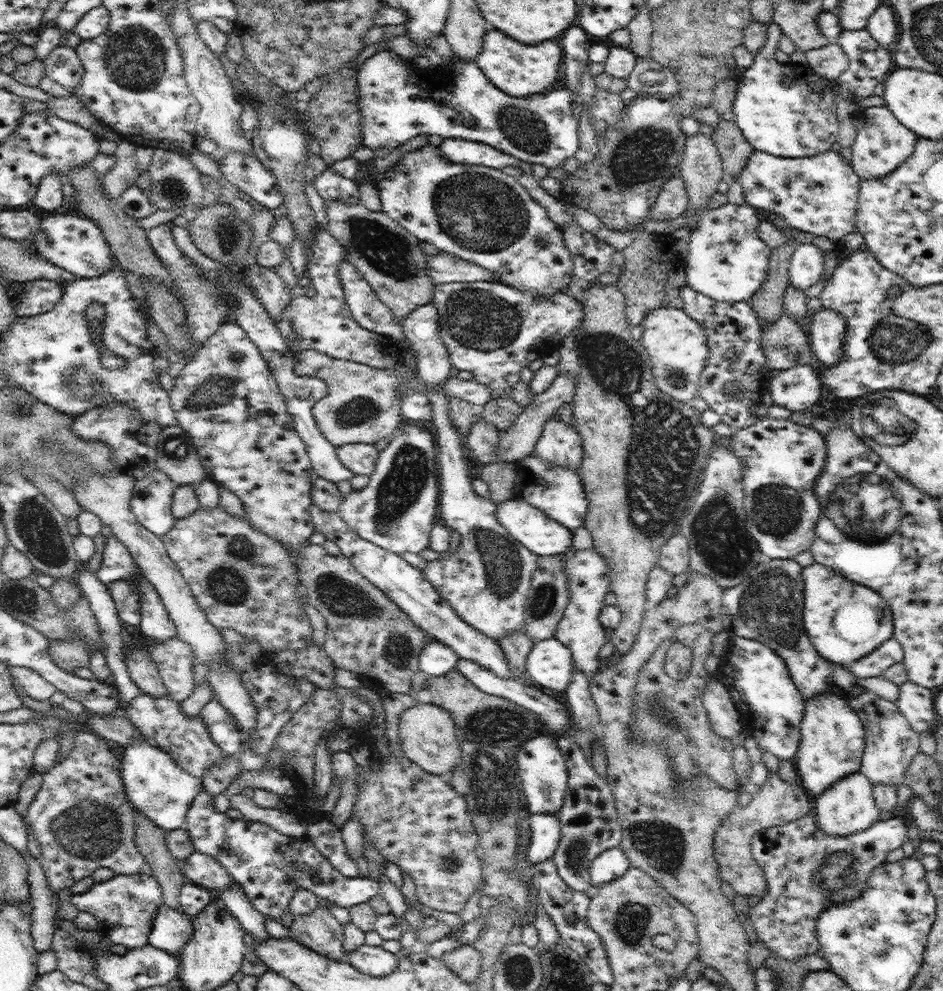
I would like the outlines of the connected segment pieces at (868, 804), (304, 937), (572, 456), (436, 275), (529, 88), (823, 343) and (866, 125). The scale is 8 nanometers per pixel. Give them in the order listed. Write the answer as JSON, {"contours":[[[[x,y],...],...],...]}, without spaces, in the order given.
{"contours":[[[[854,772],[826,788],[819,796],[814,798],[813,814],[820,825],[820,829],[828,835],[856,834],[870,828],[879,820],[880,808],[876,805],[873,795],[872,782],[860,772]]],[[[316,906],[312,912],[294,916],[290,932],[292,939],[332,960],[345,959],[343,924],[327,907]]],[[[551,417],[532,452],[552,467],[568,468],[579,472],[582,464],[582,439],[573,424]]],[[[444,252],[436,256],[430,256],[429,276],[435,285],[451,282],[495,281],[492,272],[486,271],[478,264]]],[[[496,30],[496,32],[486,34],[475,62],[492,84],[495,84],[502,92],[508,96],[524,98],[524,96],[548,93],[553,89],[552,83],[556,82],[562,59],[563,52],[558,40],[556,44],[552,40],[544,40],[544,44],[540,46],[528,46]]],[[[821,308],[813,315],[809,331],[810,346],[824,367],[833,368],[840,363],[846,338],[846,318]]],[[[887,106],[861,109],[856,118],[859,121],[858,132],[851,148],[851,165],[861,180],[884,178],[884,176],[892,174],[914,152],[914,146],[919,136],[900,124]]]]}

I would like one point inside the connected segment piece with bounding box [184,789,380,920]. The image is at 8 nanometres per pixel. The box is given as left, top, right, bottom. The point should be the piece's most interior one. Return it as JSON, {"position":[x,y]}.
{"position":[270,867]}

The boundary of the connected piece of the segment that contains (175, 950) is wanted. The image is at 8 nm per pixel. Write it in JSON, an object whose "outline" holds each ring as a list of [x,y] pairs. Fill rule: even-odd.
{"outline":[[[162,904],[154,917],[149,943],[171,955],[179,956],[192,933],[192,915],[180,914],[174,908]]]}

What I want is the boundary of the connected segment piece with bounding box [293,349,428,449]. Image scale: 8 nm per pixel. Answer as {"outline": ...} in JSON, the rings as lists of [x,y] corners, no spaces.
{"outline":[[[314,349],[296,350],[293,361],[297,376],[320,378],[326,383],[326,395],[312,406],[312,414],[324,438],[336,449],[352,443],[374,445],[381,438],[393,436],[402,423],[400,405],[406,390],[414,387],[421,393],[428,392],[428,386],[419,380],[417,372],[412,372],[404,362],[392,371],[379,370],[332,358]]]}

